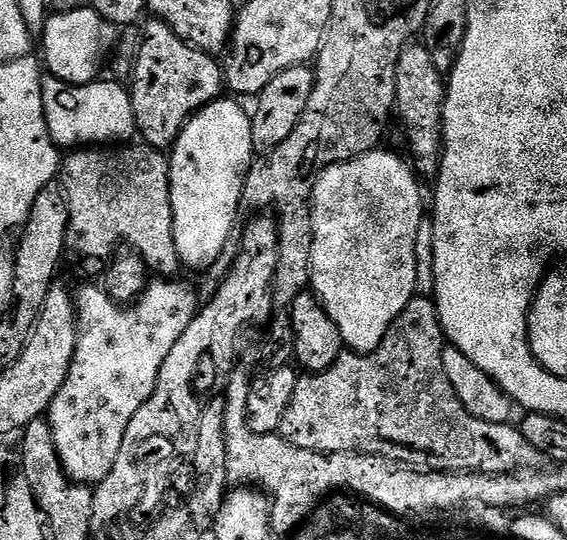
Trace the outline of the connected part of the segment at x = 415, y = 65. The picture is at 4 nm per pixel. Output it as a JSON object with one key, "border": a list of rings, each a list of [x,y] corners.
{"border":[[[410,44],[402,50],[395,72],[396,117],[401,117],[409,150],[413,153],[412,165],[422,179],[436,179],[441,171],[441,151],[443,149],[443,108],[445,107],[446,79],[435,68],[433,52],[424,44]]]}

